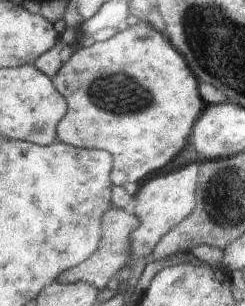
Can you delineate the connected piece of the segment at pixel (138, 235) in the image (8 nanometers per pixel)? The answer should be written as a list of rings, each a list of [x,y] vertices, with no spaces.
[[[200,161],[186,165],[178,169],[178,171],[156,175],[152,179],[148,179],[134,195],[136,206],[133,209],[133,213],[137,215],[139,224],[130,236],[131,261],[126,266],[129,267],[138,257],[145,256],[147,258],[156,243],[162,239],[162,236],[170,232],[173,227],[176,227],[192,213],[195,208],[195,189],[199,165]]]

